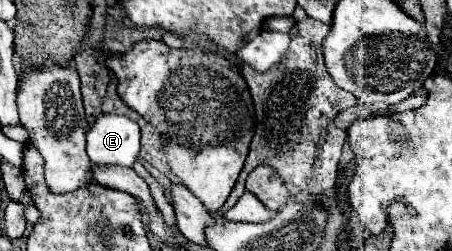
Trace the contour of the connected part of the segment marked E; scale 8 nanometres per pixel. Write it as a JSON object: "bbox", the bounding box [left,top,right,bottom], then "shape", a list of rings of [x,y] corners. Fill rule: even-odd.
{"bbox":[86,114,140,166],"shape":[[[100,114],[86,132],[86,152],[94,164],[132,166],[140,152],[140,128],[120,114]]]}

